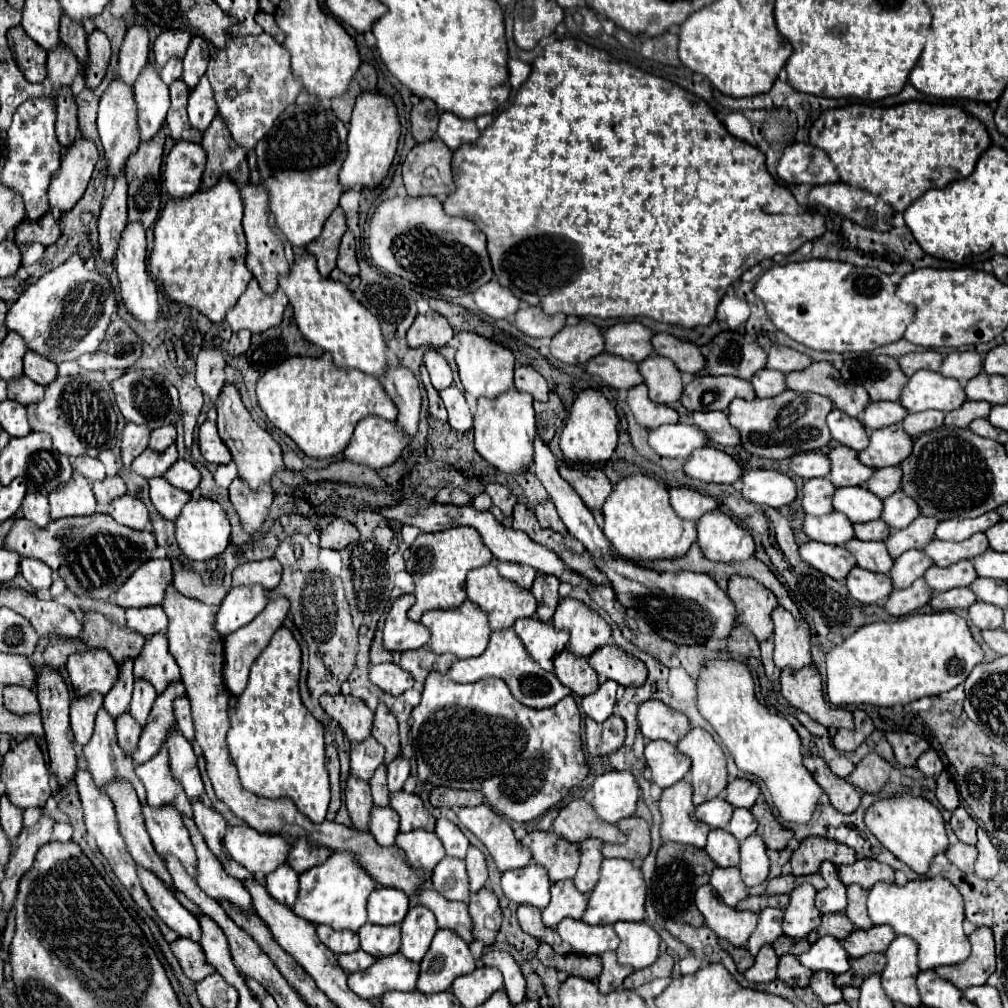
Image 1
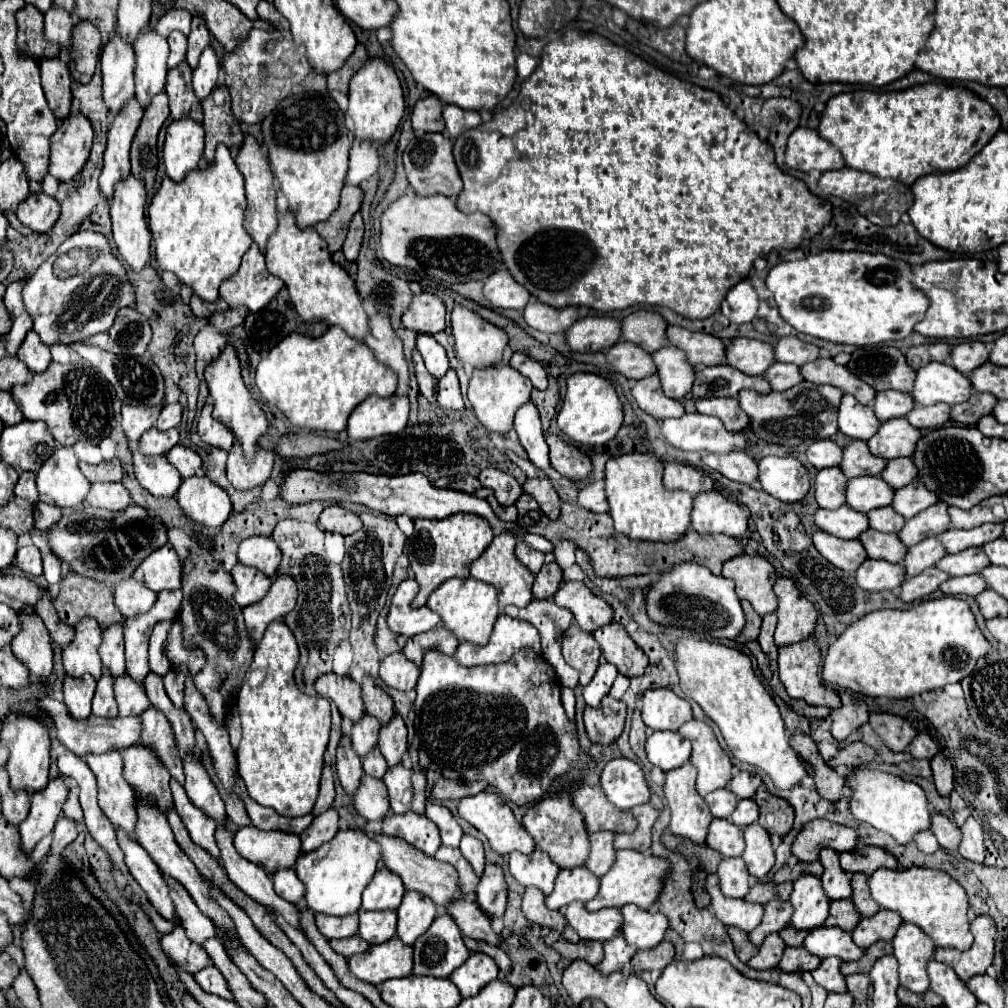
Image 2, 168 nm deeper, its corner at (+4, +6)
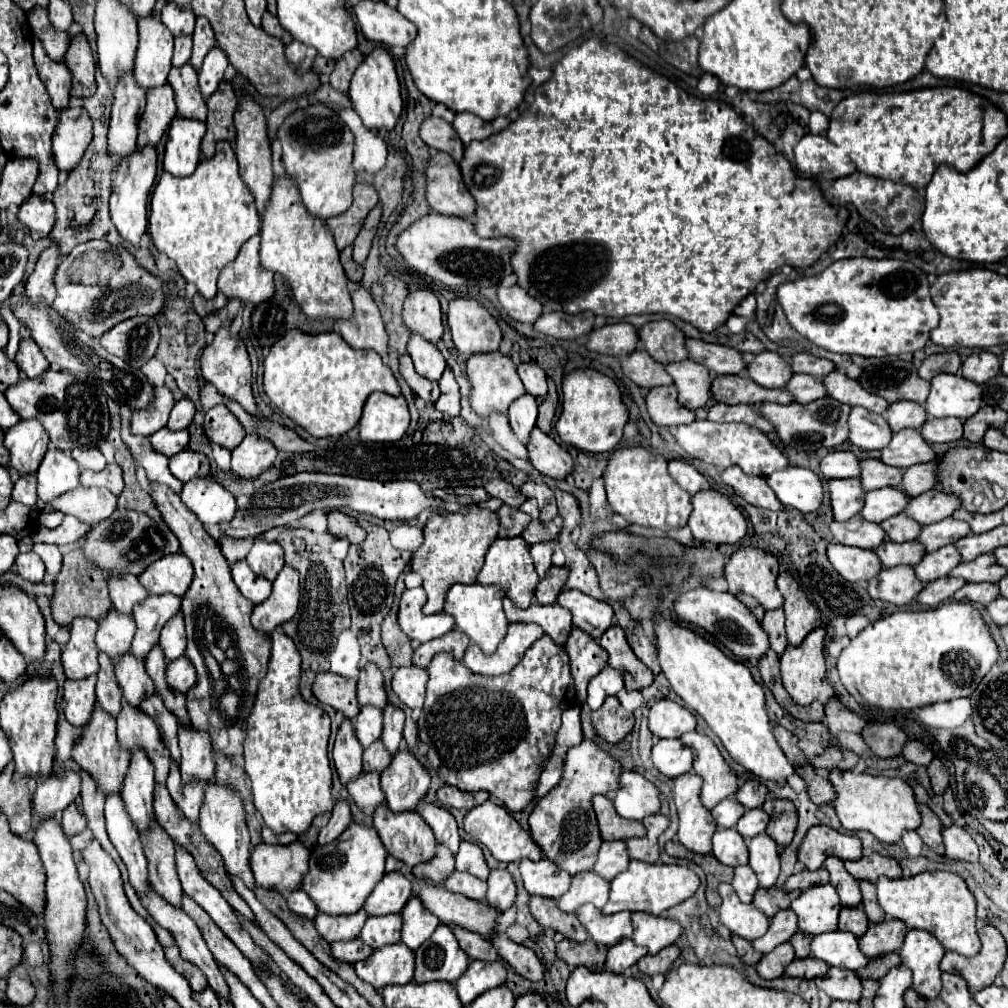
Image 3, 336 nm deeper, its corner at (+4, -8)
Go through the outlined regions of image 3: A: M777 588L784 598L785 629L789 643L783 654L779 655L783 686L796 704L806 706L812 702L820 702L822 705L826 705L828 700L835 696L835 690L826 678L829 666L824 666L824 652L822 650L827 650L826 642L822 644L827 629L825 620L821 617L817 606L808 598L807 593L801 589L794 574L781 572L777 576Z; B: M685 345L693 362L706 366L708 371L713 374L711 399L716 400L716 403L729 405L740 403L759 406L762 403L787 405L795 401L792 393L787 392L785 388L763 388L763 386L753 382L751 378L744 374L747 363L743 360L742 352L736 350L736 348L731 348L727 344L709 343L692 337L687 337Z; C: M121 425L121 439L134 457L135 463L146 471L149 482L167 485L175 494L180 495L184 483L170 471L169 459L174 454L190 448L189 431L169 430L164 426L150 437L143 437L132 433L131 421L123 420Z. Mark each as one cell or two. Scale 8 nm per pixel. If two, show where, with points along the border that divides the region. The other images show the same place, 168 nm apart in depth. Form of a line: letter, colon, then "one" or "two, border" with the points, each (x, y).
A: two, border (824, 626), (817, 626), (812, 629), (799, 644), (789, 645)
B: two, border (743, 374), (716, 374), (714, 376)
C: two, border (149, 437), (148, 441), (152, 447), (168, 459)

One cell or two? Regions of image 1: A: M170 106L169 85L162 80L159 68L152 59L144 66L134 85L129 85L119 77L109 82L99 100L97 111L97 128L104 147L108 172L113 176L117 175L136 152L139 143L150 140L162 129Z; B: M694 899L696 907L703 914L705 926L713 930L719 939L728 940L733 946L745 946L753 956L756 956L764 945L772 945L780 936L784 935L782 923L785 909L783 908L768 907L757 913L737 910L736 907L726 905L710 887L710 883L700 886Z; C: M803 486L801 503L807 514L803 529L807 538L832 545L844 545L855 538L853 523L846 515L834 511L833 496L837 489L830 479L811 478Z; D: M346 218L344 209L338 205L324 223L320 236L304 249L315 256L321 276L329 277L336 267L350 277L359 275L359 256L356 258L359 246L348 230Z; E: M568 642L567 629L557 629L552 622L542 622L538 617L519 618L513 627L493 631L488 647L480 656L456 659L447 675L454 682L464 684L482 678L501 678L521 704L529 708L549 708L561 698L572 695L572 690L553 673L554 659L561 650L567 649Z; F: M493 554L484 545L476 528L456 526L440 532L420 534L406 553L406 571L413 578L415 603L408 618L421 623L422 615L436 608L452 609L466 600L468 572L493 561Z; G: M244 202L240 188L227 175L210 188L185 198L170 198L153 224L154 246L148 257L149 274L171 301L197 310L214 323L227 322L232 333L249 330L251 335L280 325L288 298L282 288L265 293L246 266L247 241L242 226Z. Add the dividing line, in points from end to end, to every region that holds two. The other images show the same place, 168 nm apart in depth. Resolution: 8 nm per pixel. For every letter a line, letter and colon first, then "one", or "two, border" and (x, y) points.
A: two, border (133, 85), (133, 98), (136, 104), (138, 131), (141, 140)
B: two, border (758, 912), (755, 930), (749, 936), (745, 945)
C: two, border (834, 511), (824, 515), (807, 515)
D: two, border (348, 230), (340, 240), (336, 258), (337, 266)
E: two, border (513, 627), (527, 652), (542, 667), (552, 672)
F: one
G: two, border (253, 277), (235, 303), (226, 312), (225, 321)

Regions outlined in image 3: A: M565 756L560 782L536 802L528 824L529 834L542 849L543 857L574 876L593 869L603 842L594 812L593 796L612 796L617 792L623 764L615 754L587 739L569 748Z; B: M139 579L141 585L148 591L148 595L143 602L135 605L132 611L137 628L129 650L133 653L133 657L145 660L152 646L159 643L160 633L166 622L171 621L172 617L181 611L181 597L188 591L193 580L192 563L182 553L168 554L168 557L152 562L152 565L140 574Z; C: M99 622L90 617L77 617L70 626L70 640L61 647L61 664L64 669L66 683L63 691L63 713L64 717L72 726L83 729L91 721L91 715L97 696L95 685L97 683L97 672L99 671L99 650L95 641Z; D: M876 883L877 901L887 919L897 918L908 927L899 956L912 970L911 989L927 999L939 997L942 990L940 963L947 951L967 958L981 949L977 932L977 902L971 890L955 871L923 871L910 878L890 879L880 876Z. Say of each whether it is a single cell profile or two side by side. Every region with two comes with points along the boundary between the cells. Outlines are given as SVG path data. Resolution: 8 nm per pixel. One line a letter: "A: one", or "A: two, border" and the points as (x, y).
A: one
B: two, border (148, 593), (170, 592), (180, 597)
C: two, border (96, 675), (92, 674), (79, 680), (75, 678), (66, 679)
D: two, border (908, 931), (913, 928), (926, 929), (946, 951)

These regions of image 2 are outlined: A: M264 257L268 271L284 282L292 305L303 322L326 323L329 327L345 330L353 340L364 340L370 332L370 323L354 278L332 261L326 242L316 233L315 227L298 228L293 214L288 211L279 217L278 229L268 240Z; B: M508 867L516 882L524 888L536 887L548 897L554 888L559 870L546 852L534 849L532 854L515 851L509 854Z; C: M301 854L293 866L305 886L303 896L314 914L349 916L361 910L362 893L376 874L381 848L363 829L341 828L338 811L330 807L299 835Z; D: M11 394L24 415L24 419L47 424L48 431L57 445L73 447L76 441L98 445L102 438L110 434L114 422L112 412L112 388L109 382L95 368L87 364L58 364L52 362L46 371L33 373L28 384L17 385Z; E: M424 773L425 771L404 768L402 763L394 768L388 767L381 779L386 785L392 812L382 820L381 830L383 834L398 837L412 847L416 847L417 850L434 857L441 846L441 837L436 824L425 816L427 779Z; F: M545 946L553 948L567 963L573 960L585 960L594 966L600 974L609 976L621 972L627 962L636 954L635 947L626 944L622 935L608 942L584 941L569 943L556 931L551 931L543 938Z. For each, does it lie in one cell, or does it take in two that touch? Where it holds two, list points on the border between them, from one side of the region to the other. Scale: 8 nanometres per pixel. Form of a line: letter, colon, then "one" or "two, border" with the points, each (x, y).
A: one
B: one
C: two, border (340, 827), (331, 839), (325, 841), (316, 849), (301, 853)
D: one
E: two, border (392, 812), (404, 813), (410, 810), (424, 815)
F: two, border (603, 942), (602, 959), (594, 966)

